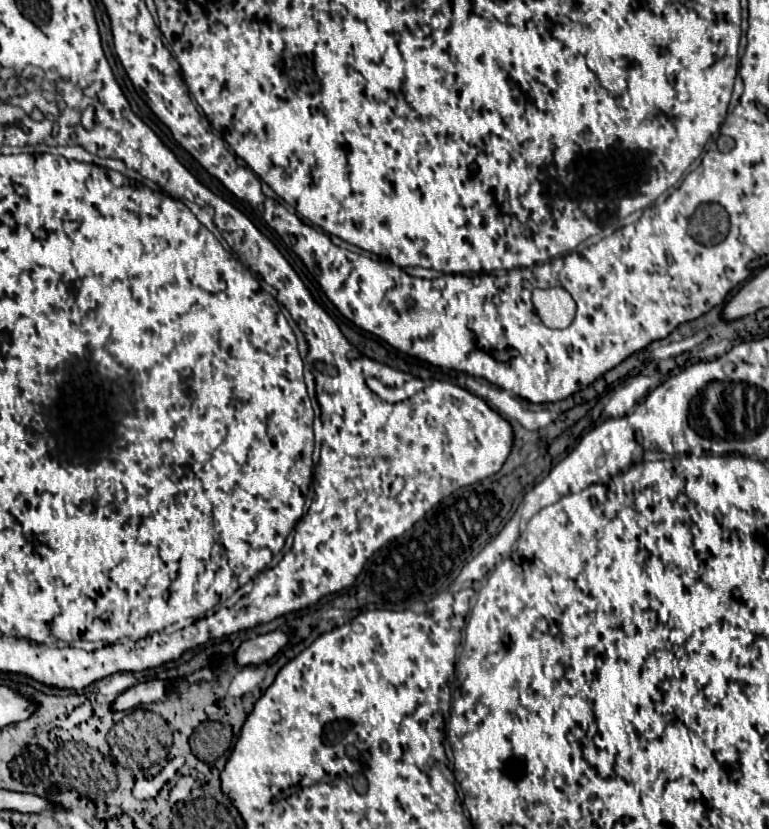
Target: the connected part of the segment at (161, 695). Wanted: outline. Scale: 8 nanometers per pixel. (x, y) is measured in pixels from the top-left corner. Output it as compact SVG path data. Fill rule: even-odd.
M149 680L149 682L141 682L133 688L129 688L127 692L119 694L115 698L115 702L111 704L111 710L129 710L129 708L137 708L141 704L149 704L149 702L159 702L167 698L167 684L163 680Z

